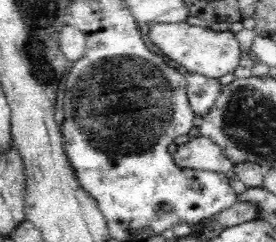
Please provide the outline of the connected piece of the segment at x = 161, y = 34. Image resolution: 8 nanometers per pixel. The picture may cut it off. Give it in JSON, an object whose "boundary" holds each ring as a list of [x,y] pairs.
{"boundary":[[[187,22],[181,24],[150,23],[149,40],[173,62],[184,66],[191,73],[199,73],[209,78],[221,78],[224,74],[234,72],[234,70],[244,63],[245,55],[241,52],[241,44],[232,31],[215,31],[208,27],[189,25]]]}

